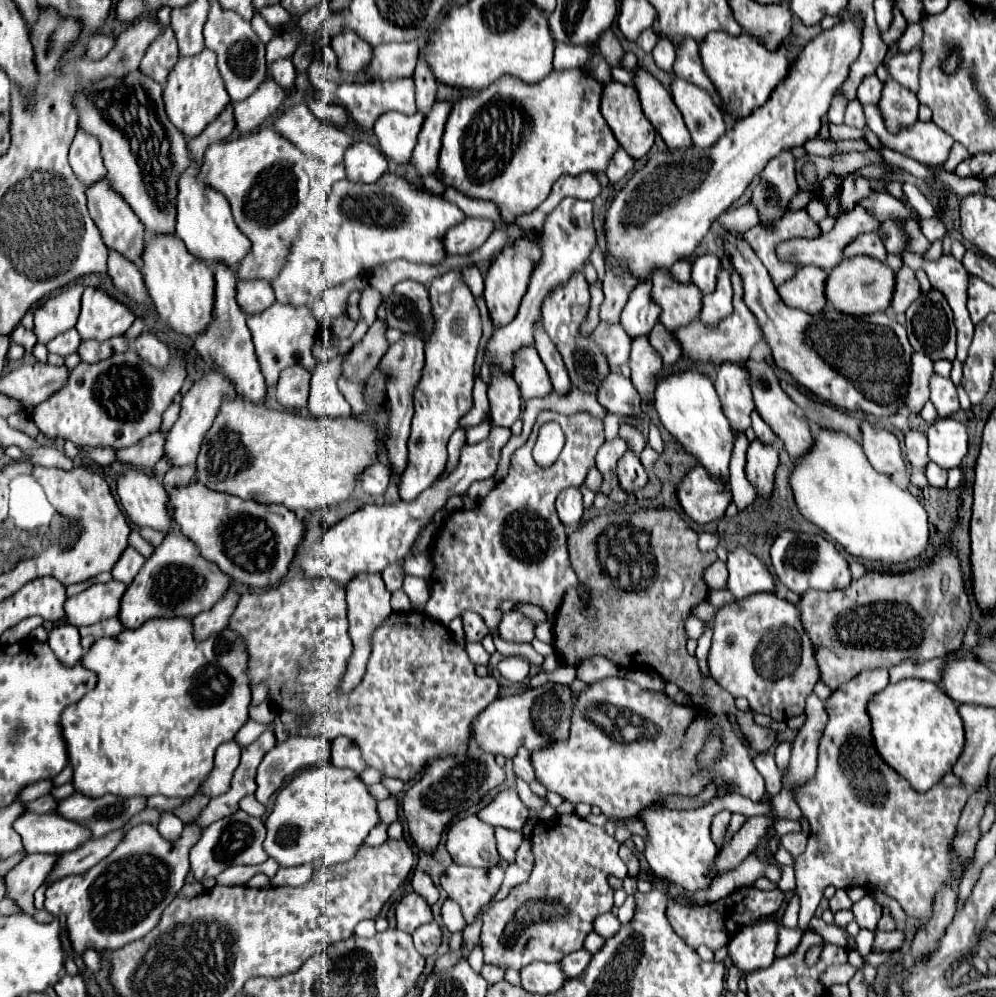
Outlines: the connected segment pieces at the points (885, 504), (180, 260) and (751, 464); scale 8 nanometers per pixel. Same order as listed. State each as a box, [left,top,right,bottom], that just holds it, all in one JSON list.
[[790,425,926,563],[140,231,214,337],[746,441,778,499]]

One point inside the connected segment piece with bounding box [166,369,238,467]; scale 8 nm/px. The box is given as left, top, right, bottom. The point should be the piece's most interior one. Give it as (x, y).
(201, 404)

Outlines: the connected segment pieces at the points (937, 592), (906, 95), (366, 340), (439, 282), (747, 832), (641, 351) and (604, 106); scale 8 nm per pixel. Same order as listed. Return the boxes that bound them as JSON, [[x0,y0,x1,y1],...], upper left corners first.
[[798,545,972,689],[878,79,918,131],[342,321,388,381],[398,267,482,501],[716,817,772,873],[630,335,662,403],[600,81,656,159]]

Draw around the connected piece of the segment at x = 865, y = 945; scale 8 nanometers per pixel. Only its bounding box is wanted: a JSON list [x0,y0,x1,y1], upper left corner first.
[854,929,874,957]

